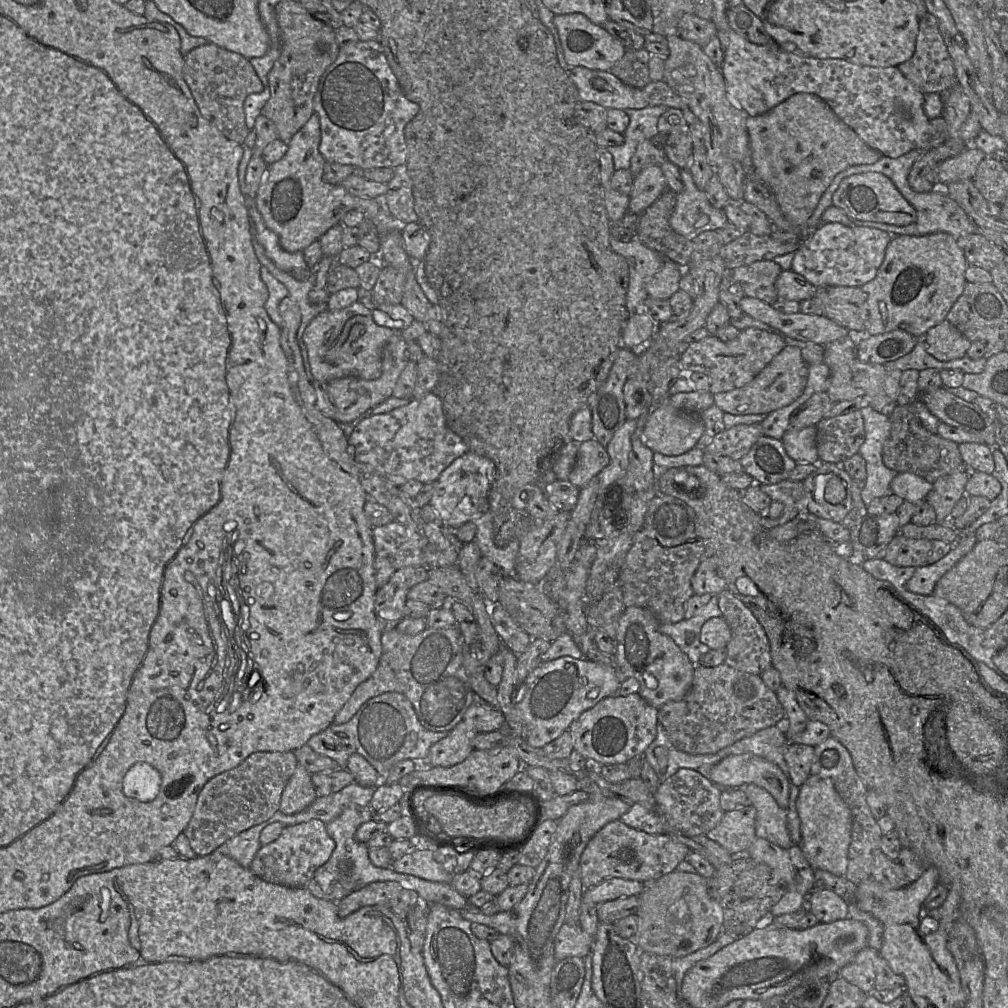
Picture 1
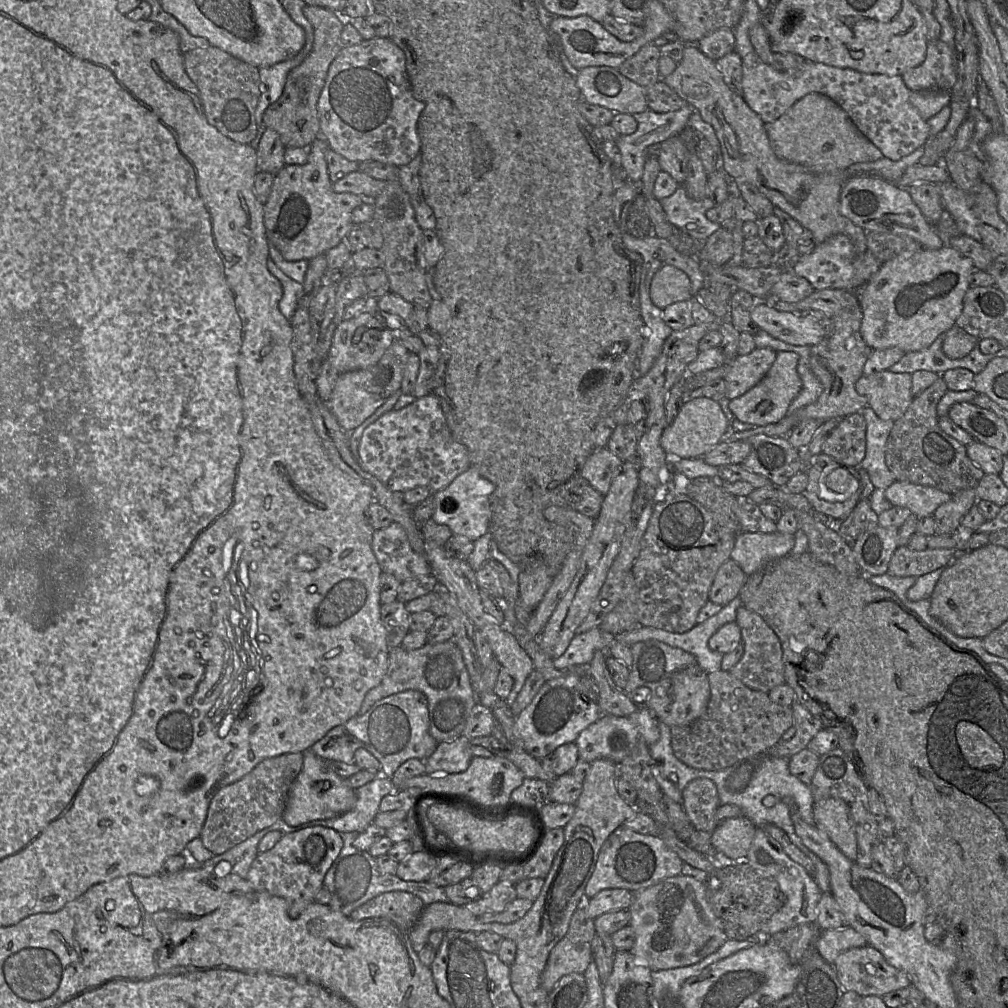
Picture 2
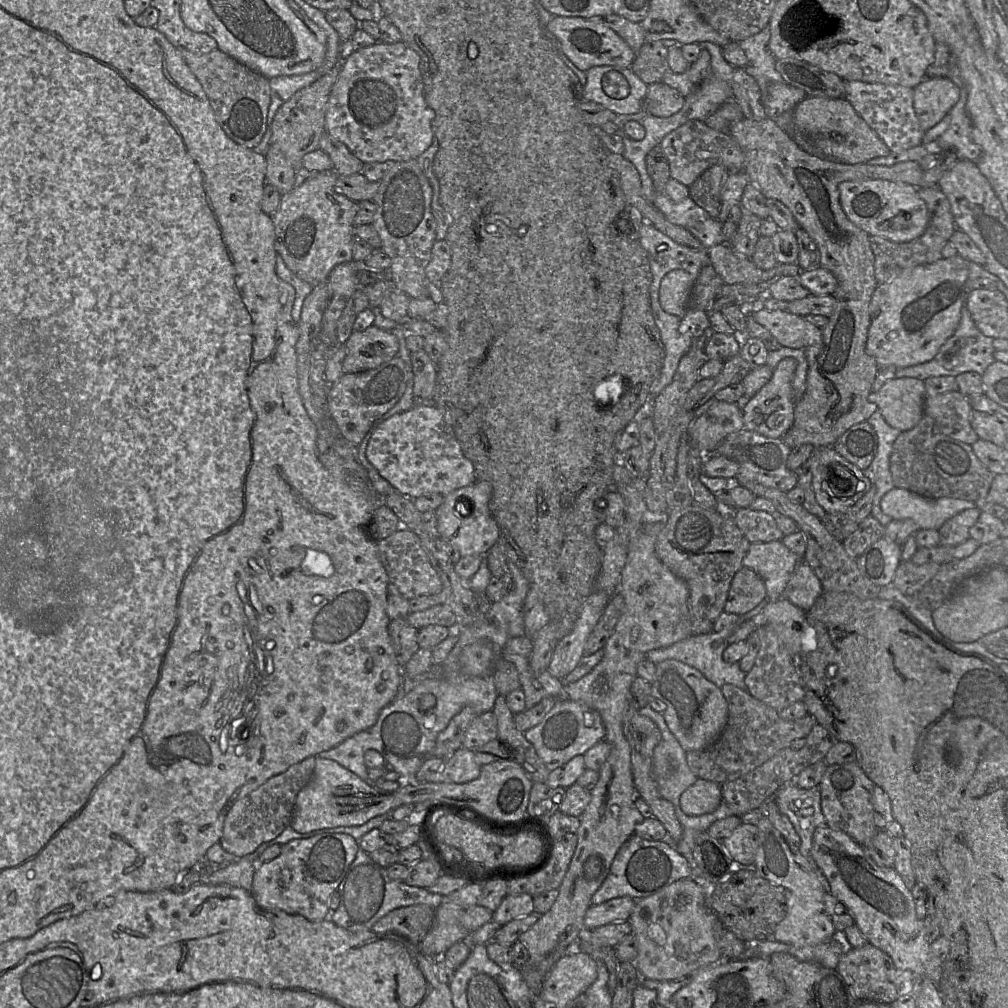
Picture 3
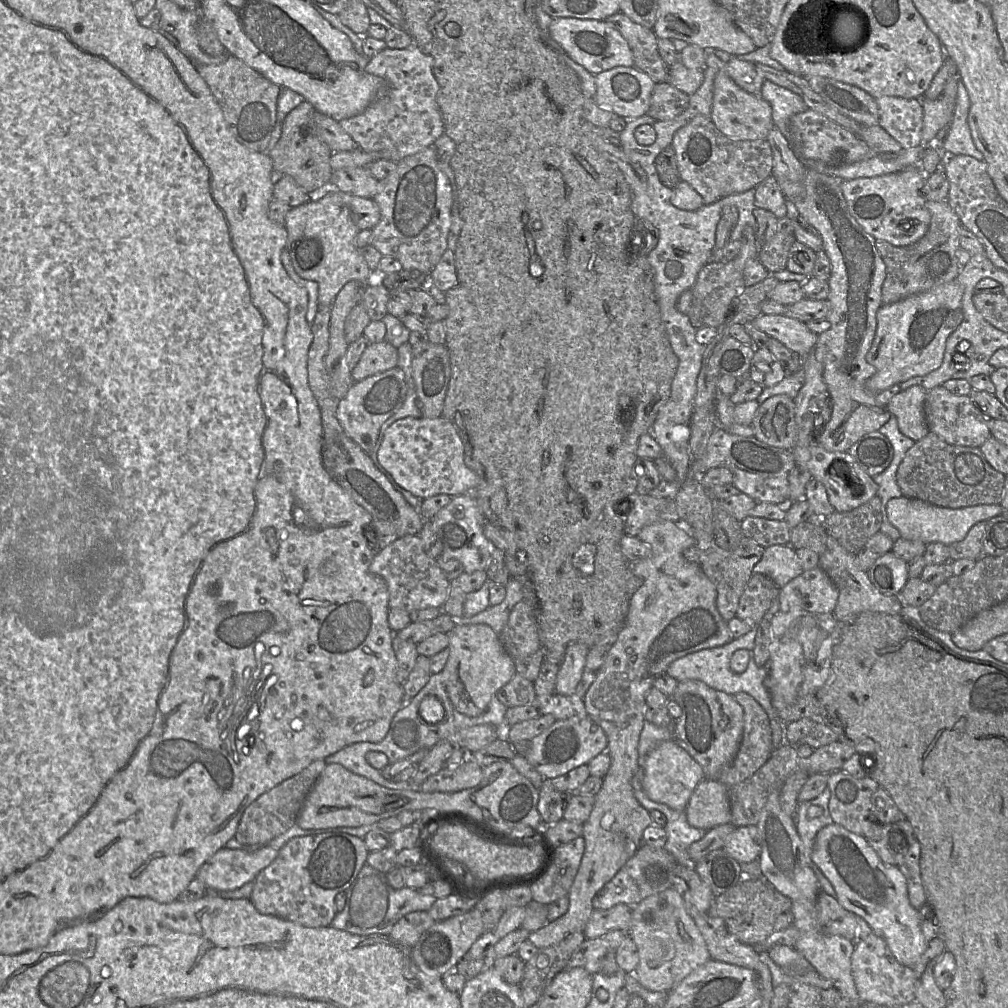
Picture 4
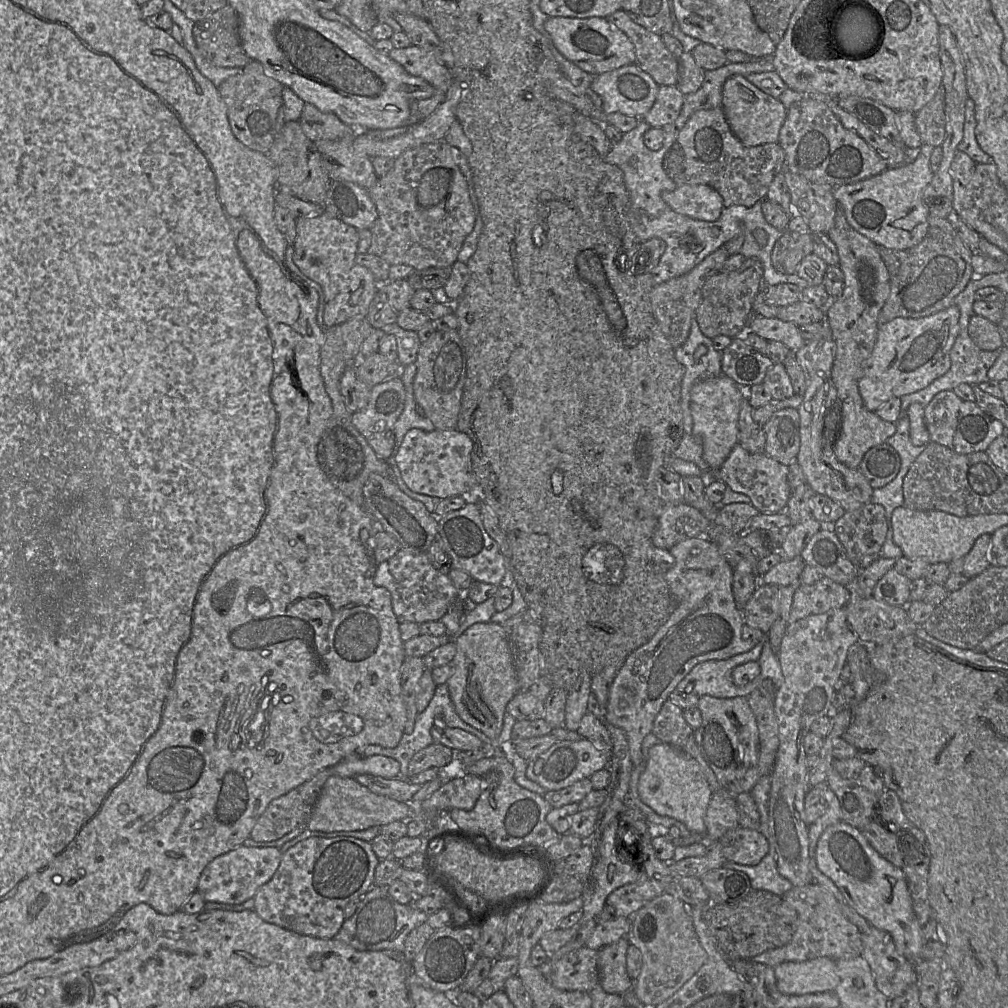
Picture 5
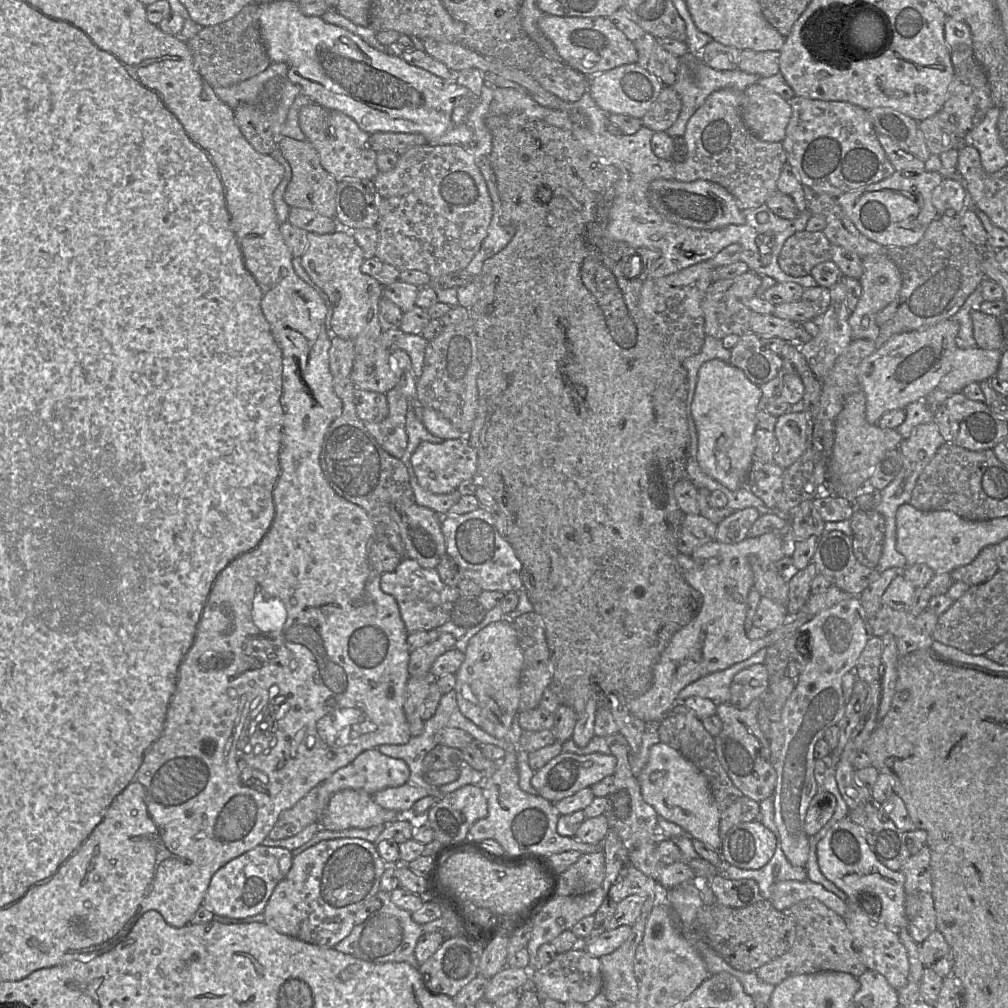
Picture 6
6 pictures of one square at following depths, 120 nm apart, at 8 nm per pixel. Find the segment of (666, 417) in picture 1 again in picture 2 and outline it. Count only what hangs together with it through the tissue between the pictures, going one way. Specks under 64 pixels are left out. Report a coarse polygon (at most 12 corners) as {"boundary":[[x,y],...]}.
{"boundary":[[717,401],[681,404],[660,443],[669,457],[702,458],[730,423]]}

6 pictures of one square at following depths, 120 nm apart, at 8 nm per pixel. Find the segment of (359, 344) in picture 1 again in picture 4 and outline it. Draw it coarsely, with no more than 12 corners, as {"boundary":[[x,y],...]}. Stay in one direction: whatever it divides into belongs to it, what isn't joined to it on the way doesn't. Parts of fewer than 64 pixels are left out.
{"boundary":[[369,343],[352,368],[354,381],[397,366],[398,349]]}

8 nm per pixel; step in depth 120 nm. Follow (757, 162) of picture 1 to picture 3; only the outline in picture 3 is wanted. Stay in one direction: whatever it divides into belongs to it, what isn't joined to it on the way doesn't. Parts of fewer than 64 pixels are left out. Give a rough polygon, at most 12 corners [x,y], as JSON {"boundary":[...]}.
{"boundary":[[806,97],[793,133],[819,155],[862,164],[890,155],[845,98]]}

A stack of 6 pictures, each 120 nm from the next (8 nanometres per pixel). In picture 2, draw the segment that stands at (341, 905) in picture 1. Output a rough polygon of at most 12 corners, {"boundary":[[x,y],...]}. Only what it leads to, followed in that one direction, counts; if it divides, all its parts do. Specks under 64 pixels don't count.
{"boundary":[[405,891],[382,893],[350,919],[383,918],[408,932],[425,904]]}

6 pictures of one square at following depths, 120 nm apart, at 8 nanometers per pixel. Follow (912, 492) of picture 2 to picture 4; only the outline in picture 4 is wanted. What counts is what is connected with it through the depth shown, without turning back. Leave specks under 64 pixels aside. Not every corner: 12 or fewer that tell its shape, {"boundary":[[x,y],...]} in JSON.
{"boundary":[[905,496],[890,499],[888,520],[901,538],[947,546],[1000,504],[951,509]]}

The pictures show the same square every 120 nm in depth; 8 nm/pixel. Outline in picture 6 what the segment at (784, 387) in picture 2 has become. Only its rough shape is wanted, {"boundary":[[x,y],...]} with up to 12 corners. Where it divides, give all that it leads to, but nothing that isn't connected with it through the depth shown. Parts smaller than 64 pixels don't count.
{"boundary":[[807,412],[777,418],[774,462],[786,469],[811,443]]}

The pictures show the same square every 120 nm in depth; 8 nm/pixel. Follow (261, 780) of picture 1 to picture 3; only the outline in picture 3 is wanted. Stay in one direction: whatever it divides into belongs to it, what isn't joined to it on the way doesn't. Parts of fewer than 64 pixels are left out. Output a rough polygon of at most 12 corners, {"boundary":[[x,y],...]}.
{"boundary":[[316,756],[236,800],[222,848],[252,854],[290,825]]}

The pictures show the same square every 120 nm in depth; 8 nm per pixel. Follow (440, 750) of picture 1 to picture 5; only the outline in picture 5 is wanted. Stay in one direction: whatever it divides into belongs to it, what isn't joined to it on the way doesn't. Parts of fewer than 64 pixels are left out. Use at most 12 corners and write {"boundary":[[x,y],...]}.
{"boundary":[[458,773],[420,803],[430,824],[471,810],[484,779]]}

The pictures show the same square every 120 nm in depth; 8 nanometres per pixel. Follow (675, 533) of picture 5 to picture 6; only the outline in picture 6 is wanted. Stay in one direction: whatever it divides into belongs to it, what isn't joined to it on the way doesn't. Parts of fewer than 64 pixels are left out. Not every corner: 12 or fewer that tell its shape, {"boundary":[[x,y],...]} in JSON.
{"boundary":[[685,514],[678,550],[691,556],[716,540],[717,525],[701,514]]}

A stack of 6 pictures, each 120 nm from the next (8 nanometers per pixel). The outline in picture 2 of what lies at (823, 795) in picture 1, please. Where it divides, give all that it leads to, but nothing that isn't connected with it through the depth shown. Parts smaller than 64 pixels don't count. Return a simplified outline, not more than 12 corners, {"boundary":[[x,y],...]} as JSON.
{"boundary":[[839,798],[814,802],[813,824],[848,859],[857,838],[847,804]]}

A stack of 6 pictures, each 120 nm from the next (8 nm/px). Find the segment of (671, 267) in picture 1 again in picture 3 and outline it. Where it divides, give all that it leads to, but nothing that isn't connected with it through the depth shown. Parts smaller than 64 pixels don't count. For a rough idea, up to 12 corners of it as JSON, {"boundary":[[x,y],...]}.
{"boundary":[[685,270],[668,272],[659,288],[664,311],[682,318],[695,280]]}

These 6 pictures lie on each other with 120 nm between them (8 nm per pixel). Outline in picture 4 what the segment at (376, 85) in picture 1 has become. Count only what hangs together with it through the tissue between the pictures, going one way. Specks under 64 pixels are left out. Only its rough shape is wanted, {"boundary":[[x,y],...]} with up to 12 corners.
{"boundary":[[387,47],[365,70],[387,85],[339,121],[398,162],[444,133],[433,58]]}

